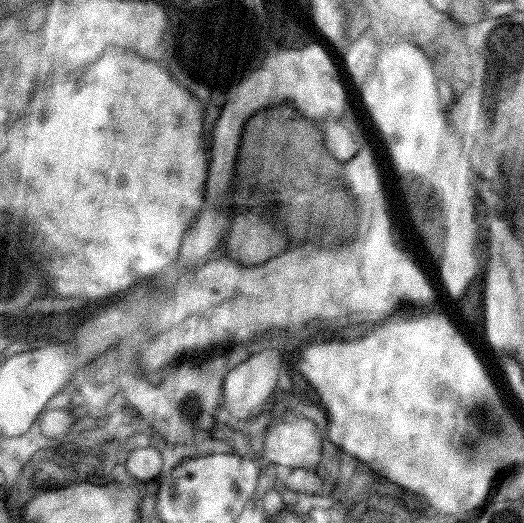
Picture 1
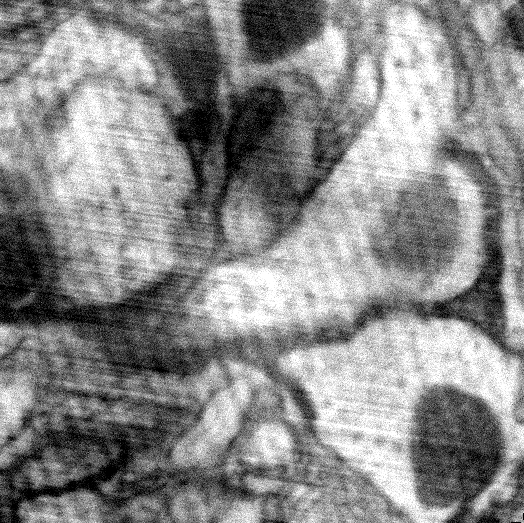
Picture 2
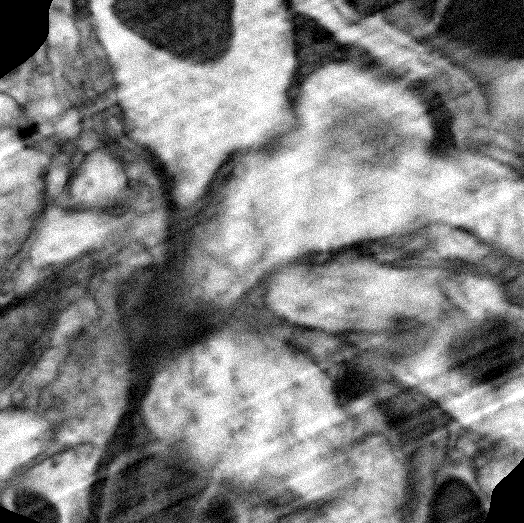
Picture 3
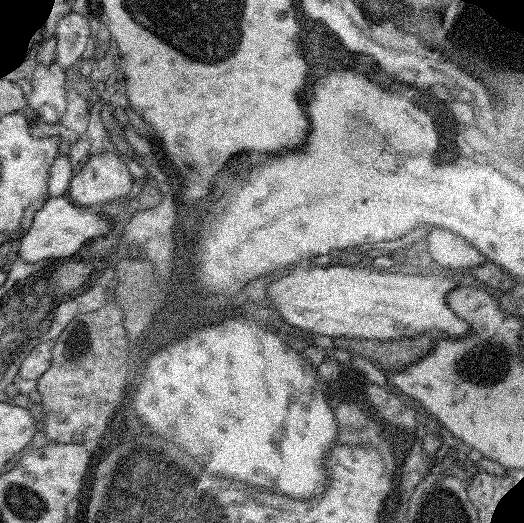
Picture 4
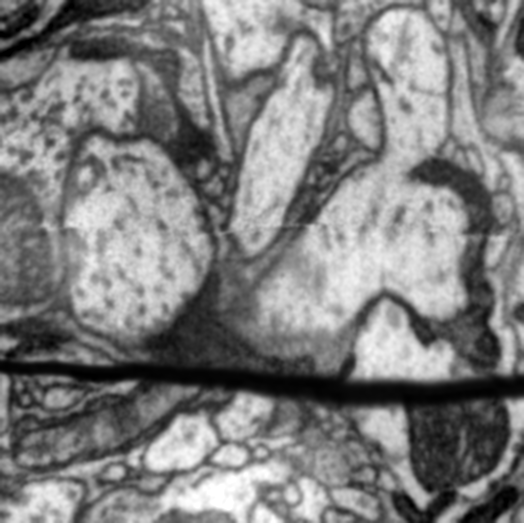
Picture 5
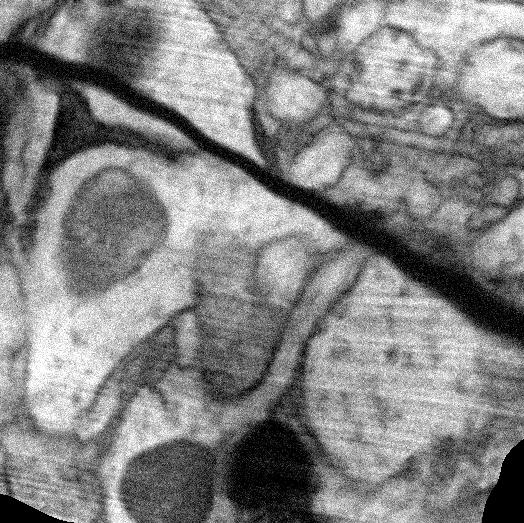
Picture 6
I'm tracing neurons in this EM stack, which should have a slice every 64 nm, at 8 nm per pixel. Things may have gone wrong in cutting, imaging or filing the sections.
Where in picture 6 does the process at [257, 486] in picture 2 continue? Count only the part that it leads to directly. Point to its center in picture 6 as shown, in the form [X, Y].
[297, 57]

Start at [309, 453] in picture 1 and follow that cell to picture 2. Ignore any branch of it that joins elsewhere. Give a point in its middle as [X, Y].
[273, 444]

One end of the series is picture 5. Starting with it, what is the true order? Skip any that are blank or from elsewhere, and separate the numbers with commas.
5, 4, 3, 2, 6, 1

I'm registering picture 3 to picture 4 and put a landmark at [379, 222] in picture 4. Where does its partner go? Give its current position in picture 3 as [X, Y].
[377, 217]

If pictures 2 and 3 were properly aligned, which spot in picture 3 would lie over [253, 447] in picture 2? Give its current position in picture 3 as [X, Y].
[90, 189]

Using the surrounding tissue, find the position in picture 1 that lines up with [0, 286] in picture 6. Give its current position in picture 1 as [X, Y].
[488, 156]

